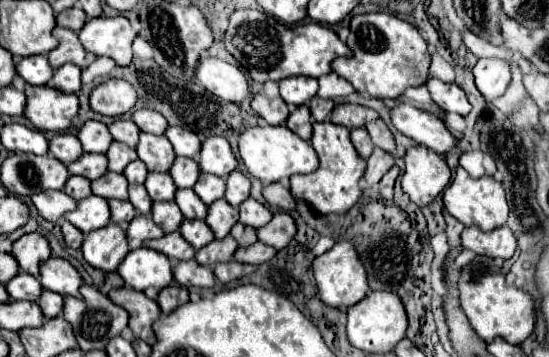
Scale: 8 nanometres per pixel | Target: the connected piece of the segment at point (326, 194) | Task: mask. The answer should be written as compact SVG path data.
M330 120L324 122L314 122L314 134L310 144L318 152L320 158L320 168L312 174L306 176L292 176L292 194L298 200L306 200L316 212L320 214L344 214L348 212L362 196L360 180L366 172L366 160L362 160L356 152L356 148L350 142L350 130L338 124L332 124Z

